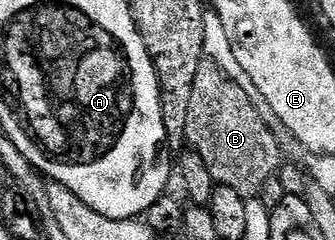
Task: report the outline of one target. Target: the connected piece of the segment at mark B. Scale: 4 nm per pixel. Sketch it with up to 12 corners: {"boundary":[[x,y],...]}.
{"boundary":[[217,63],[193,78],[185,135],[216,186],[255,199],[278,134]]}

